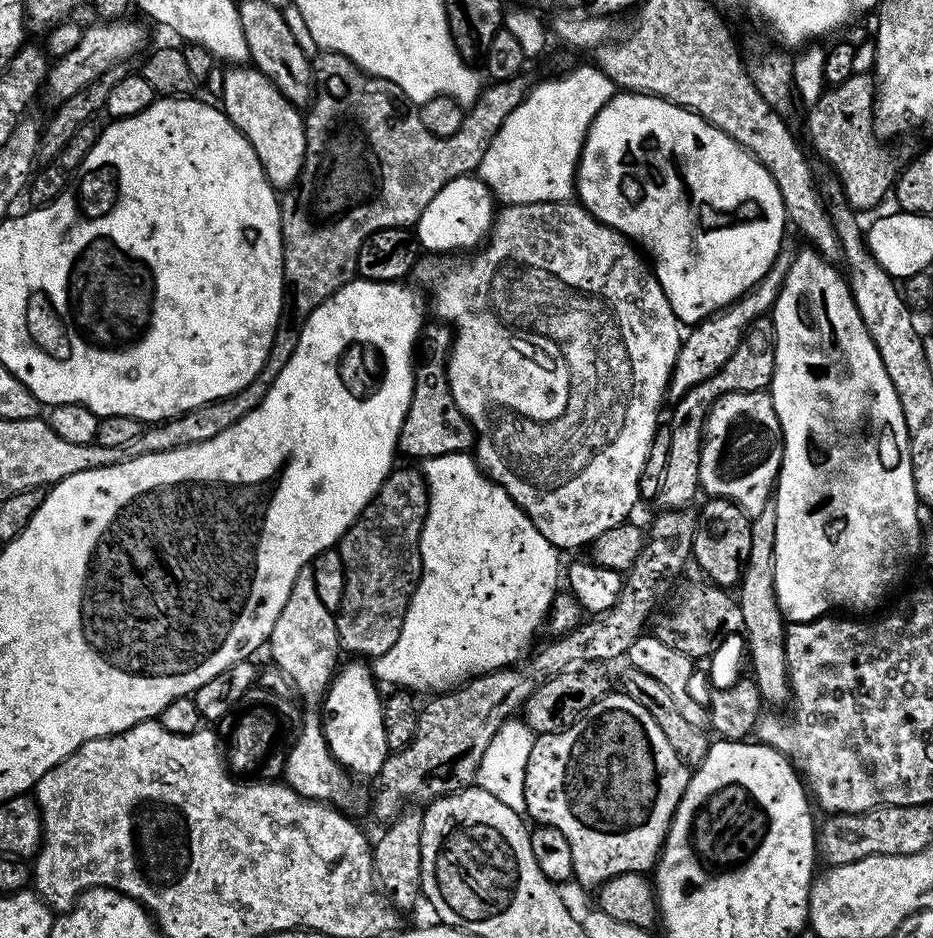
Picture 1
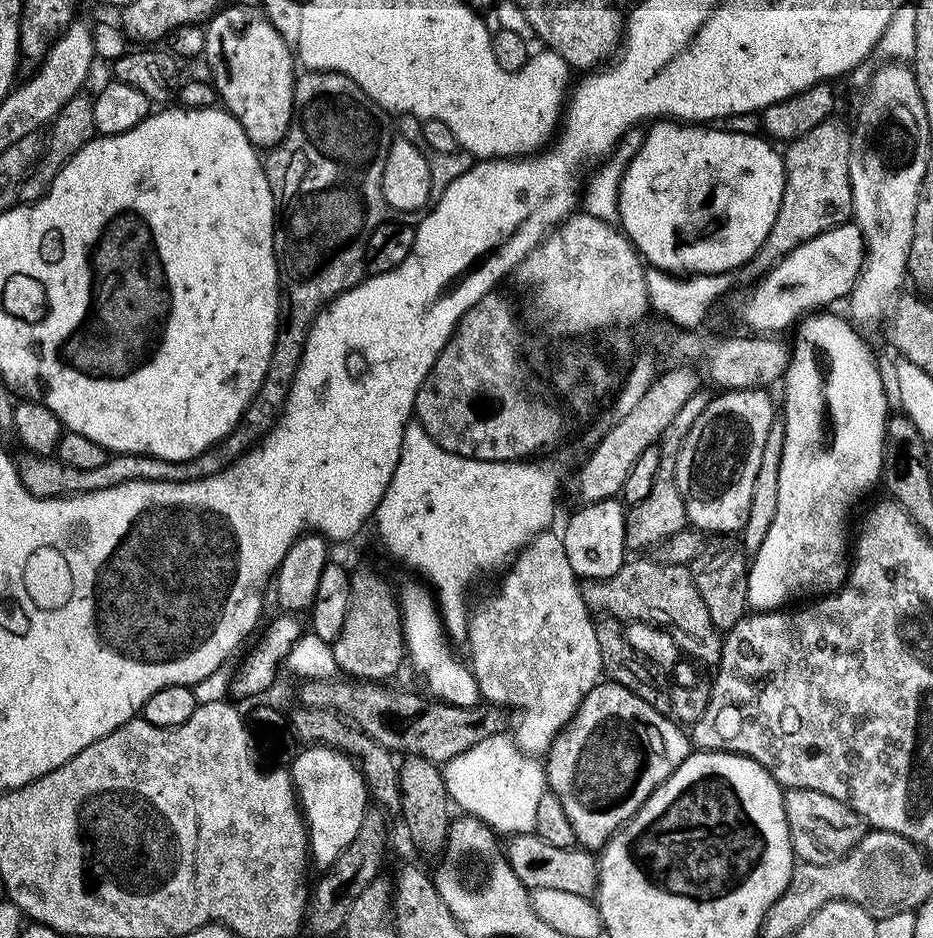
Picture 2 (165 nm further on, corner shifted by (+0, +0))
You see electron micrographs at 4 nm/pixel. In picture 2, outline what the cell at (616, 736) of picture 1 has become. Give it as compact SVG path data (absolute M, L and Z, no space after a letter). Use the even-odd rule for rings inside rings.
M601 682L588 691L571 724L556 735L556 741L546 753L546 784L558 802L562 802L562 810L566 810L566 818L574 826L576 844L599 850L641 808L646 798L678 770L689 751L689 733L675 719L654 710L638 694L630 694L626 686Z

